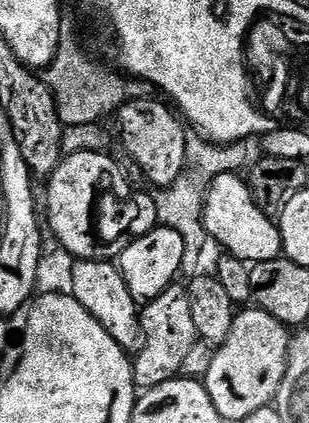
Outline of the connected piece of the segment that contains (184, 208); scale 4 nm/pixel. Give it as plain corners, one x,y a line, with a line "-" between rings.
190,128
185,131
185,157
188,171
179,173
172,181
172,186
154,190
155,205
158,211
158,220
161,227
177,230
182,237
183,258
181,275
185,279
198,276
198,265
204,242
209,237
203,221
204,200
207,196
209,185
212,180
224,173
237,173
245,164
250,154
250,144
245,140
236,140
234,143
218,144
208,140
196,129

